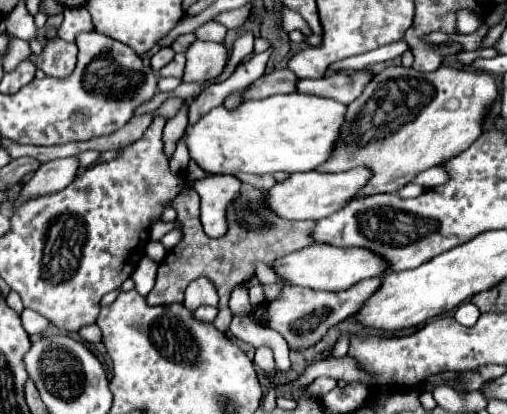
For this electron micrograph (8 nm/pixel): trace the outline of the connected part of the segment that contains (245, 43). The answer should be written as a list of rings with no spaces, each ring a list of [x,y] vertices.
[[[244,34],[244,36],[240,36],[240,38],[234,42],[232,56],[230,56],[230,60],[228,60],[226,70],[224,70],[216,80],[212,80],[212,82],[222,82],[222,80],[226,80],[226,78],[234,72],[234,68],[238,66],[238,62],[240,62],[246,54],[250,54],[252,50],[254,50],[254,36],[252,36],[252,34]]]

